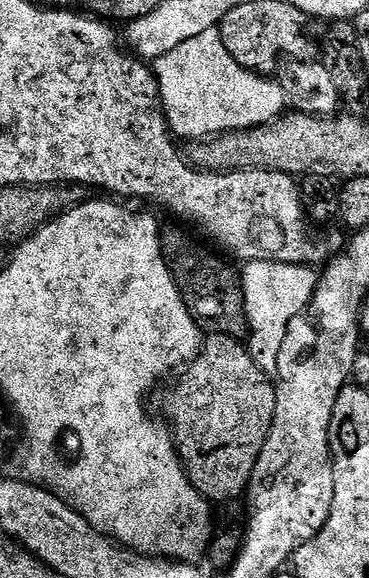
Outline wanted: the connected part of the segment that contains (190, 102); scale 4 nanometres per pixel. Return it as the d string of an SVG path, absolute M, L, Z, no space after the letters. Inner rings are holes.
M217 27L183 41L171 53L155 60L159 103L165 112L170 132L178 140L200 141L229 131L264 127L286 110L286 88L272 78L249 71L223 45Z

